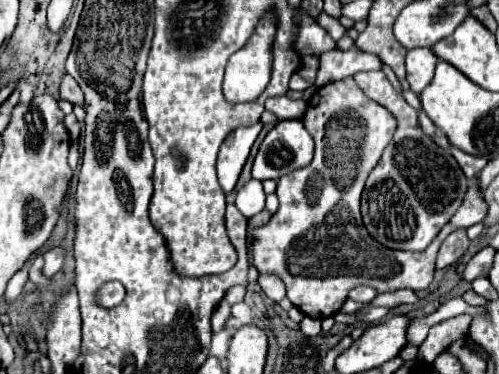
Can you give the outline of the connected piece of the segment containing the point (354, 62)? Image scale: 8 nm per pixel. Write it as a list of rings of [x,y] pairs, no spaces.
[[[351,48],[349,52],[341,52],[341,50],[323,52],[323,54],[319,54],[319,60],[321,60],[321,64],[319,64],[317,80],[315,80],[317,88],[343,80],[347,76],[355,76],[357,72],[381,70],[381,66],[383,66],[379,56],[361,52],[357,48]]]

